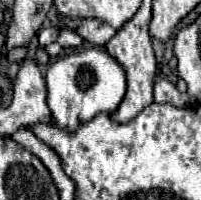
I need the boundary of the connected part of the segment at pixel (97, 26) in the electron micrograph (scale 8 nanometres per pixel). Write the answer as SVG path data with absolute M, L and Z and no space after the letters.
M85 19L85 21L81 21L81 25L75 31L87 43L97 45L97 47L105 47L109 43L109 39L115 35L115 29L101 19Z

